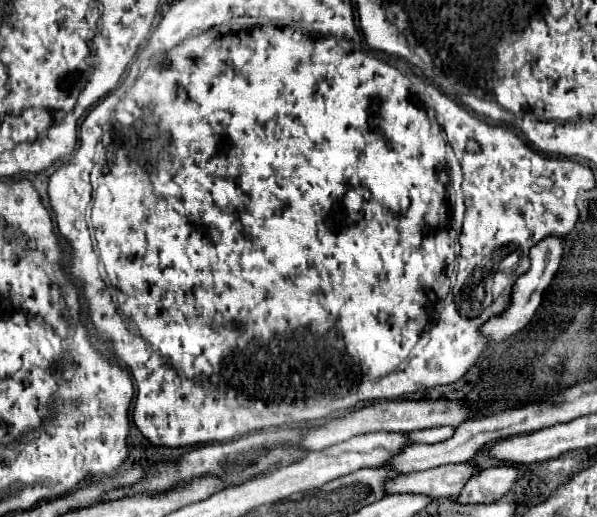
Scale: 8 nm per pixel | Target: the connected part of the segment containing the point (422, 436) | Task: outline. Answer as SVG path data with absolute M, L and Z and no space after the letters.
M442 426L442 428L426 428L426 430L416 430L416 432L410 432L410 440L414 444L436 444L436 442L444 442L448 440L450 436L454 434L454 428L452 426Z

